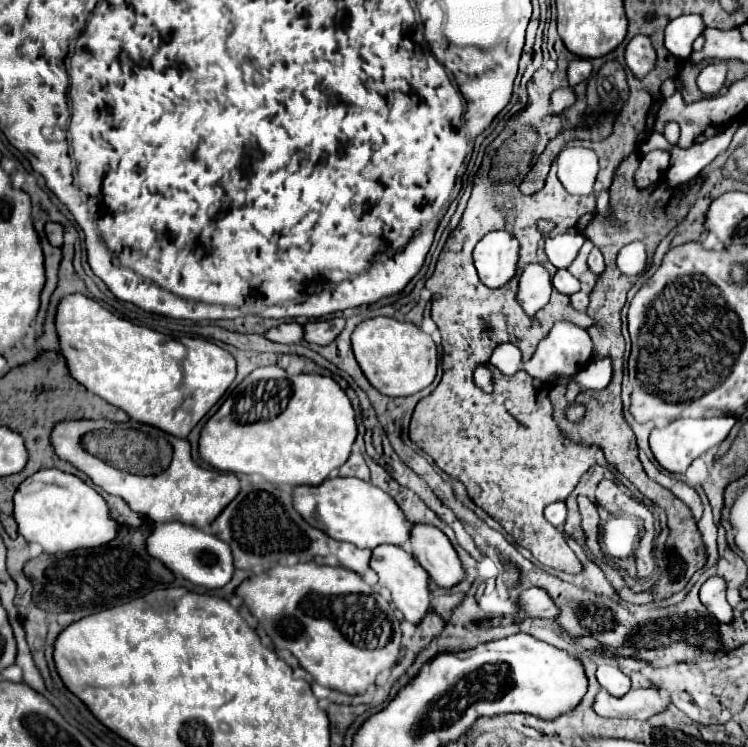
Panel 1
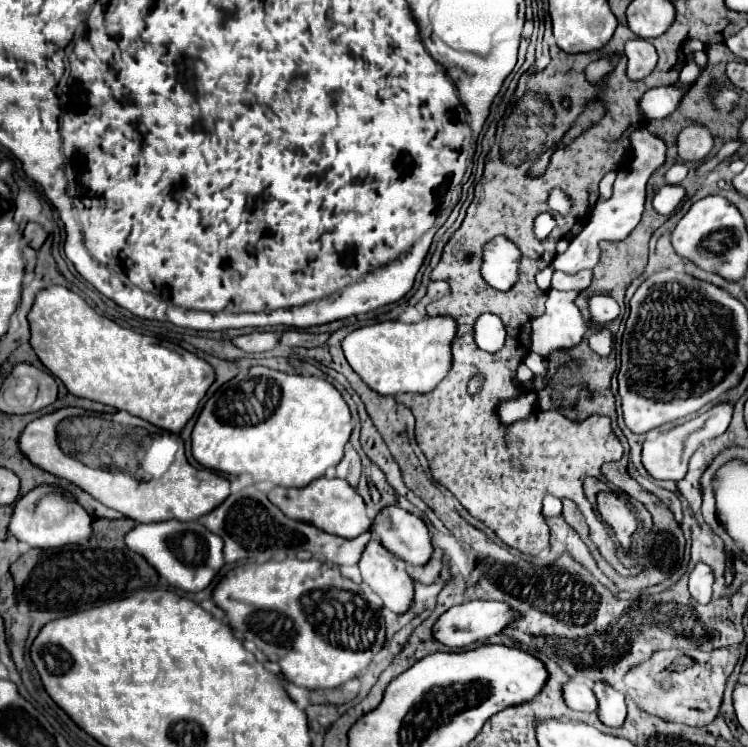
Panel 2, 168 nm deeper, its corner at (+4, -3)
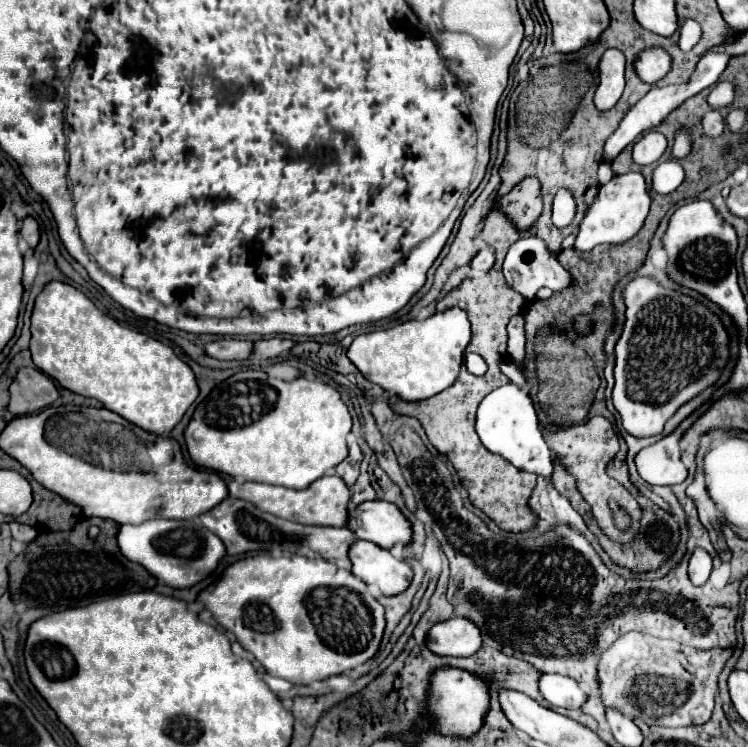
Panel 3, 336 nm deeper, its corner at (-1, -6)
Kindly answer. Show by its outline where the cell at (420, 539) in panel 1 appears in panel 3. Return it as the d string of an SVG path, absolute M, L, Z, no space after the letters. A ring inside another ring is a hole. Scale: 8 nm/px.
M383 500L363 502L351 510L347 524L361 540L371 540L381 548L393 548L397 542L407 546L413 540L411 522L401 514L401 510Z

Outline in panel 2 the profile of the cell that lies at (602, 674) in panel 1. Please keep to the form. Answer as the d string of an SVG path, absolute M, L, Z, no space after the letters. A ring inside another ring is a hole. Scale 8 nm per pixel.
M596 683L594 695L598 699L598 719L612 729L620 729L626 719L626 703L624 695L606 683Z

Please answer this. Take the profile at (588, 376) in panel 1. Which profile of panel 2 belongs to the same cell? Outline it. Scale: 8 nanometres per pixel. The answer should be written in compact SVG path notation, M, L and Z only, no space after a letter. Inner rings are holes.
M530 351L524 359L525 365L533 372L533 386L536 390L544 387L543 379L546 375L545 361L536 353Z

